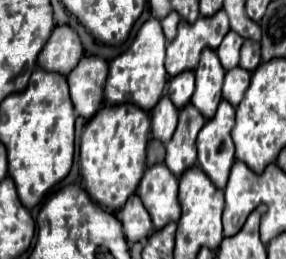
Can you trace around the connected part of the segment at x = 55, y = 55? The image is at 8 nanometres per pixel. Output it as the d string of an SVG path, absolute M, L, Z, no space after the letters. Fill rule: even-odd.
M56 26L50 40L38 54L38 66L48 72L68 76L80 62L84 50L78 34L70 26Z

